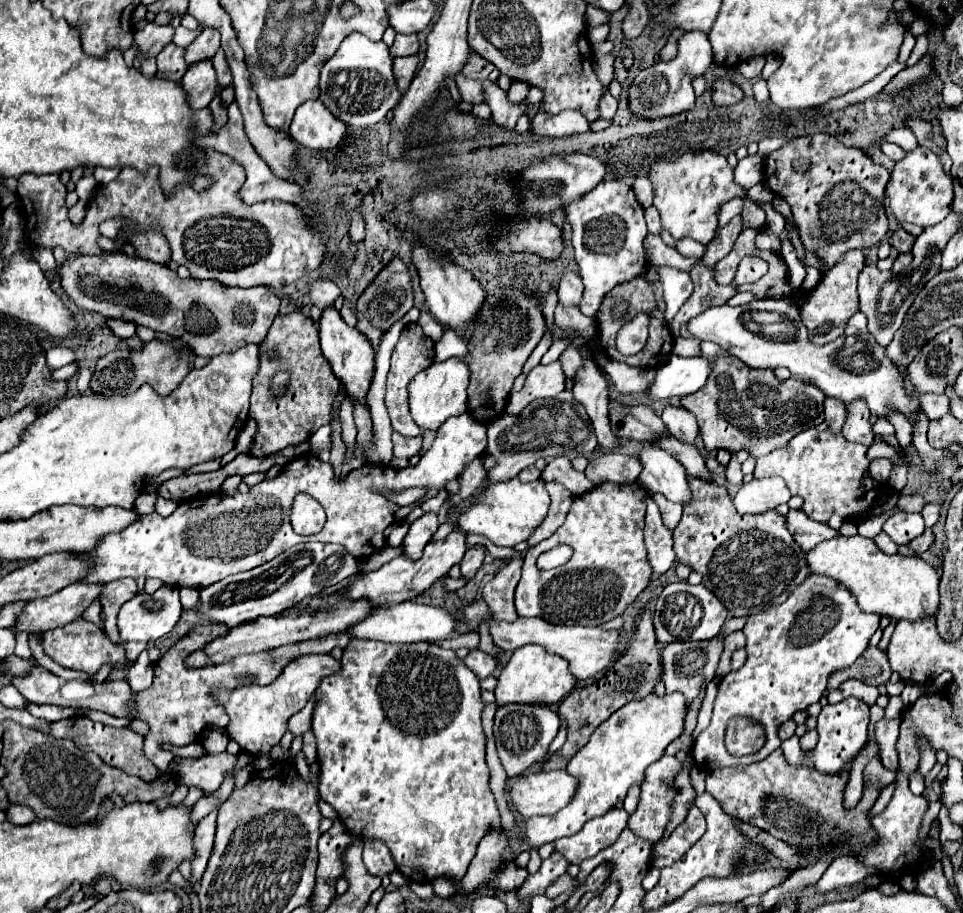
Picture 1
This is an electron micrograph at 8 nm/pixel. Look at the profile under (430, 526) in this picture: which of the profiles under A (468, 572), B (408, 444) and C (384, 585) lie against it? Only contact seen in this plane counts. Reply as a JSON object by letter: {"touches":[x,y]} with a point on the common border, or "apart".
{"A":"apart","B":"apart","C":{"touches":[417,559]}}

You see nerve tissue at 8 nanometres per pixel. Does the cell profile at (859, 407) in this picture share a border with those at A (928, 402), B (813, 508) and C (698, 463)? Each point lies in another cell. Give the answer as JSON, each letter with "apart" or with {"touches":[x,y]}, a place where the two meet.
{"A":"apart","B":{"touches":[843,433]},"C":"apart"}

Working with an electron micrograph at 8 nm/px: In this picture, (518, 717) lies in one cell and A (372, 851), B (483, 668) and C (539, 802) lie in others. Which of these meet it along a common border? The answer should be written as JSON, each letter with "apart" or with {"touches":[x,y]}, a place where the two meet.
{"A":"apart","B":"apart","C":{"touches":[523,774]}}

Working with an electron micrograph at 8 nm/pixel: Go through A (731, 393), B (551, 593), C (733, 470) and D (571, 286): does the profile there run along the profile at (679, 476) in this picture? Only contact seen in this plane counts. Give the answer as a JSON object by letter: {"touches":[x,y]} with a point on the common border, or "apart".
{"A":"apart","B":{"touches":[643,485]},"C":"apart","D":"apart"}

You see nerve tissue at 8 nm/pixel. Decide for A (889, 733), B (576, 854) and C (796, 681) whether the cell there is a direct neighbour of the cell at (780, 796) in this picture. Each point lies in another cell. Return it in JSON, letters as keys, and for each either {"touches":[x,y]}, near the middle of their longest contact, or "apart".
{"A":{"touches":[885,764]},"B":"apart","C":{"touches":[746,764]}}

